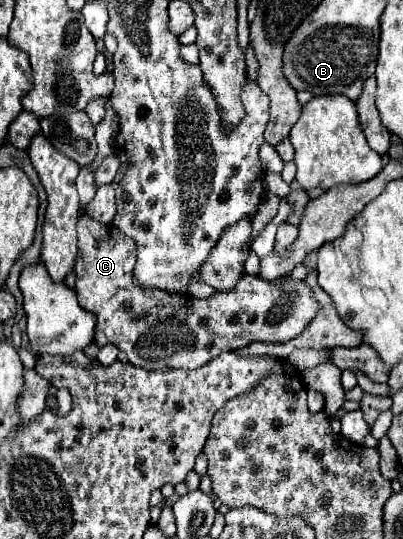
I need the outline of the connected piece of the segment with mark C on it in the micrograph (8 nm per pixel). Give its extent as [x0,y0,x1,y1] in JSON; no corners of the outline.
[76,216,318,368]

